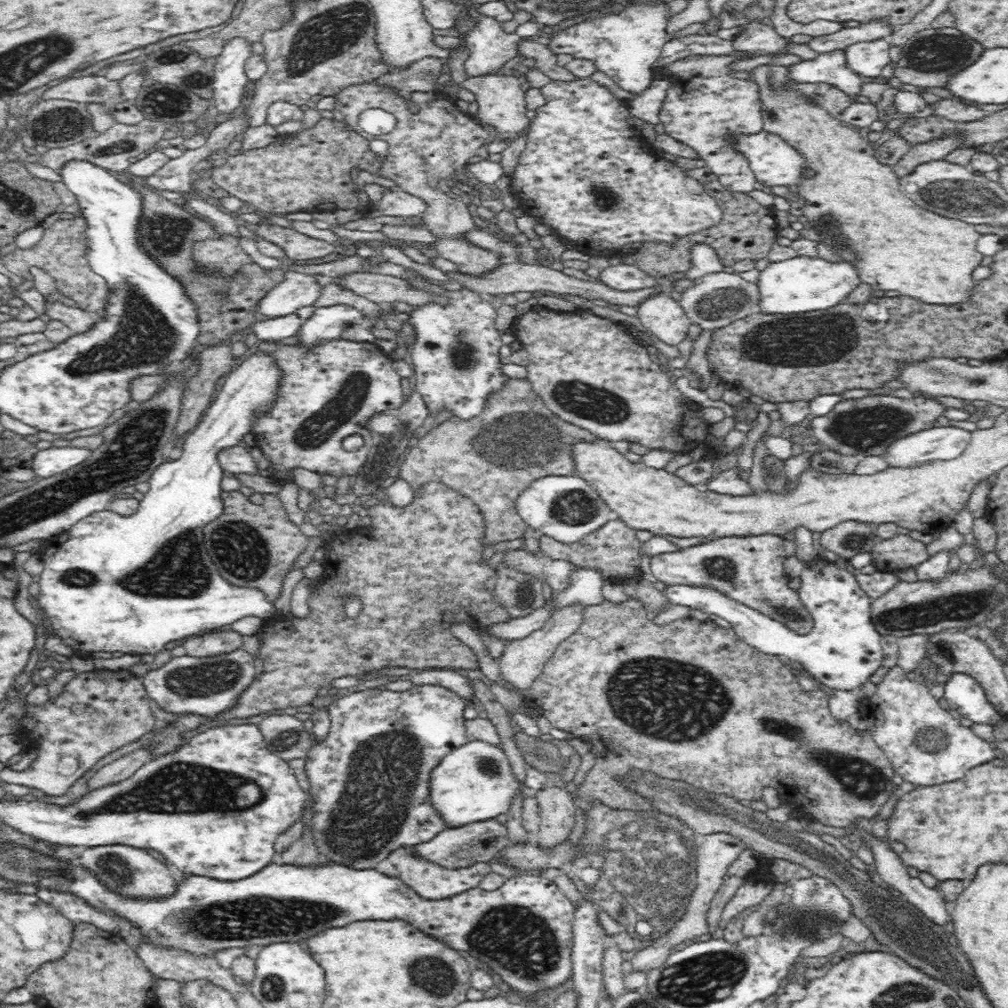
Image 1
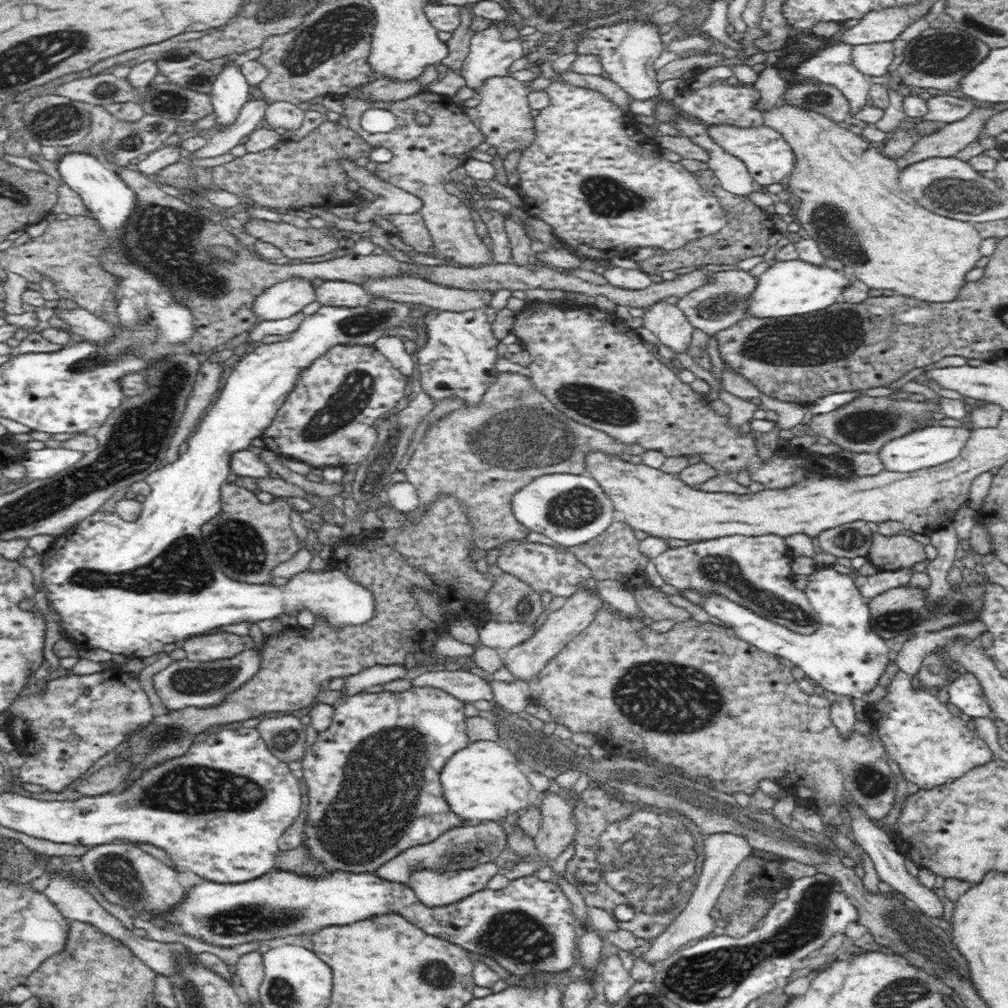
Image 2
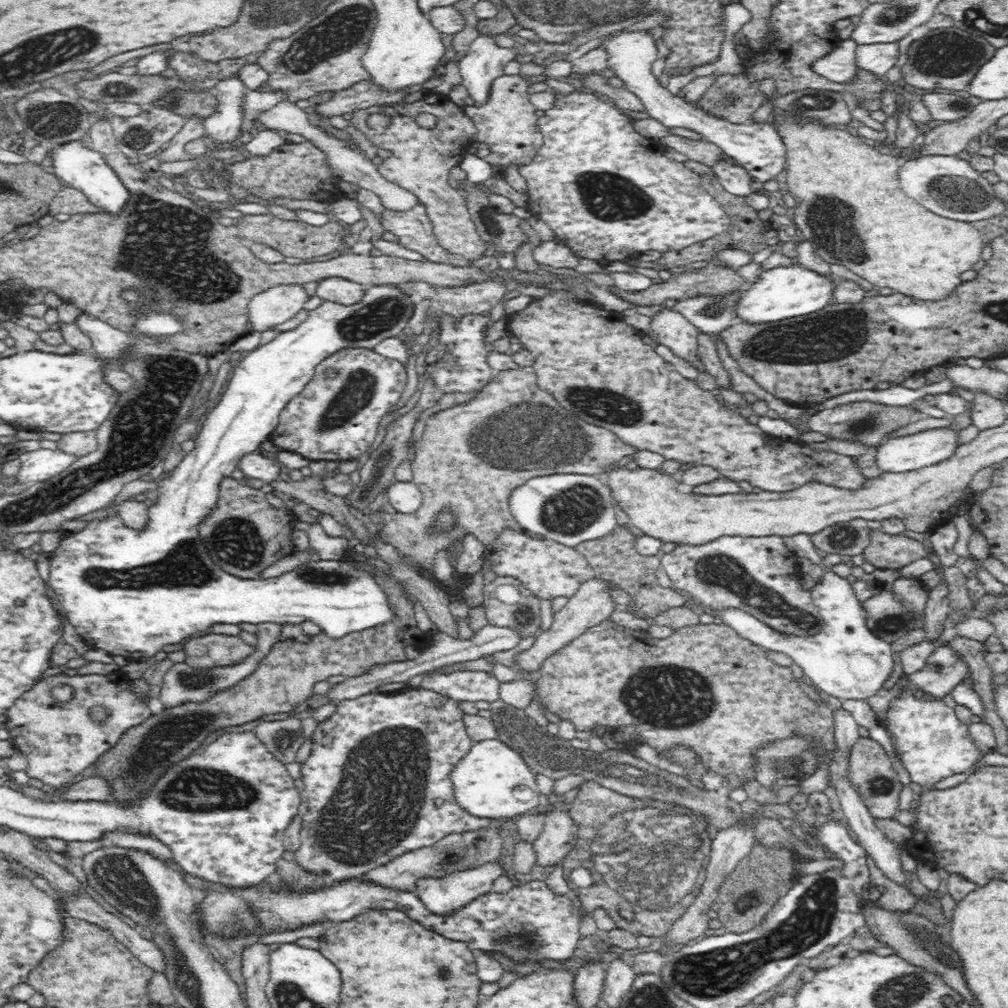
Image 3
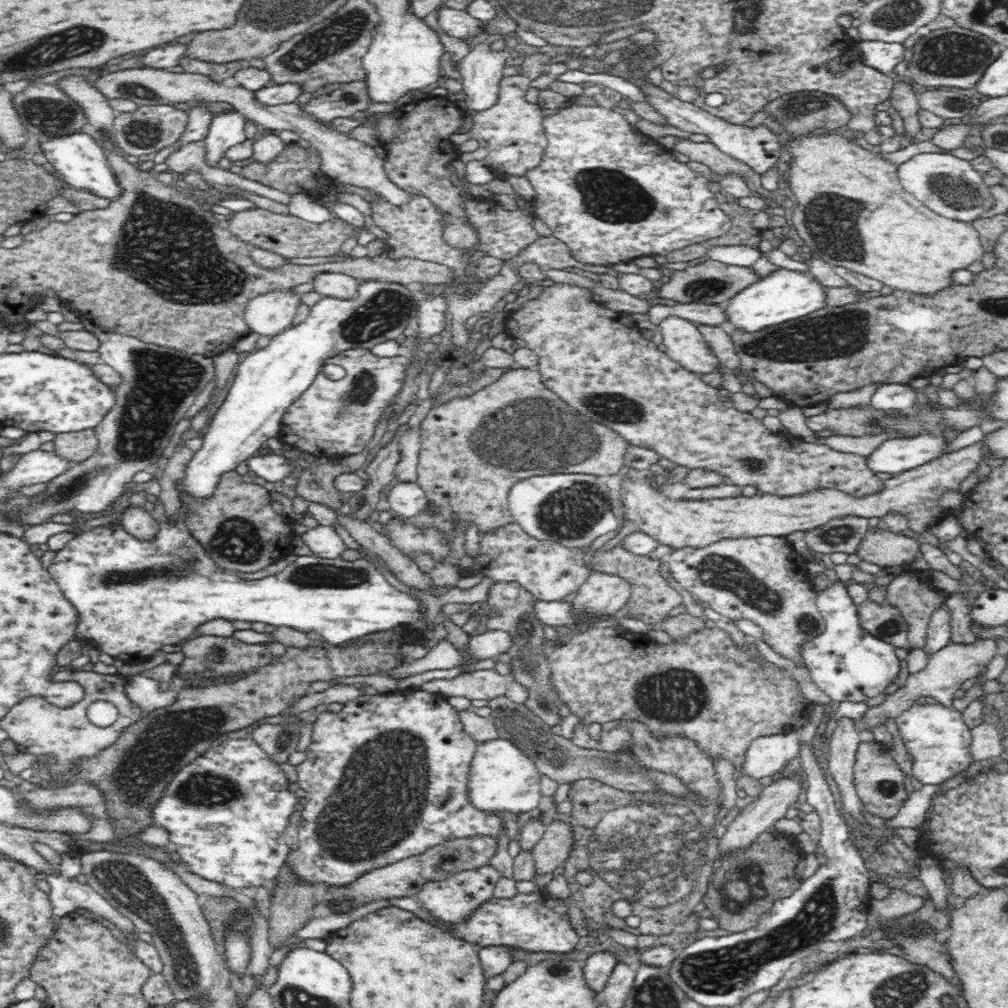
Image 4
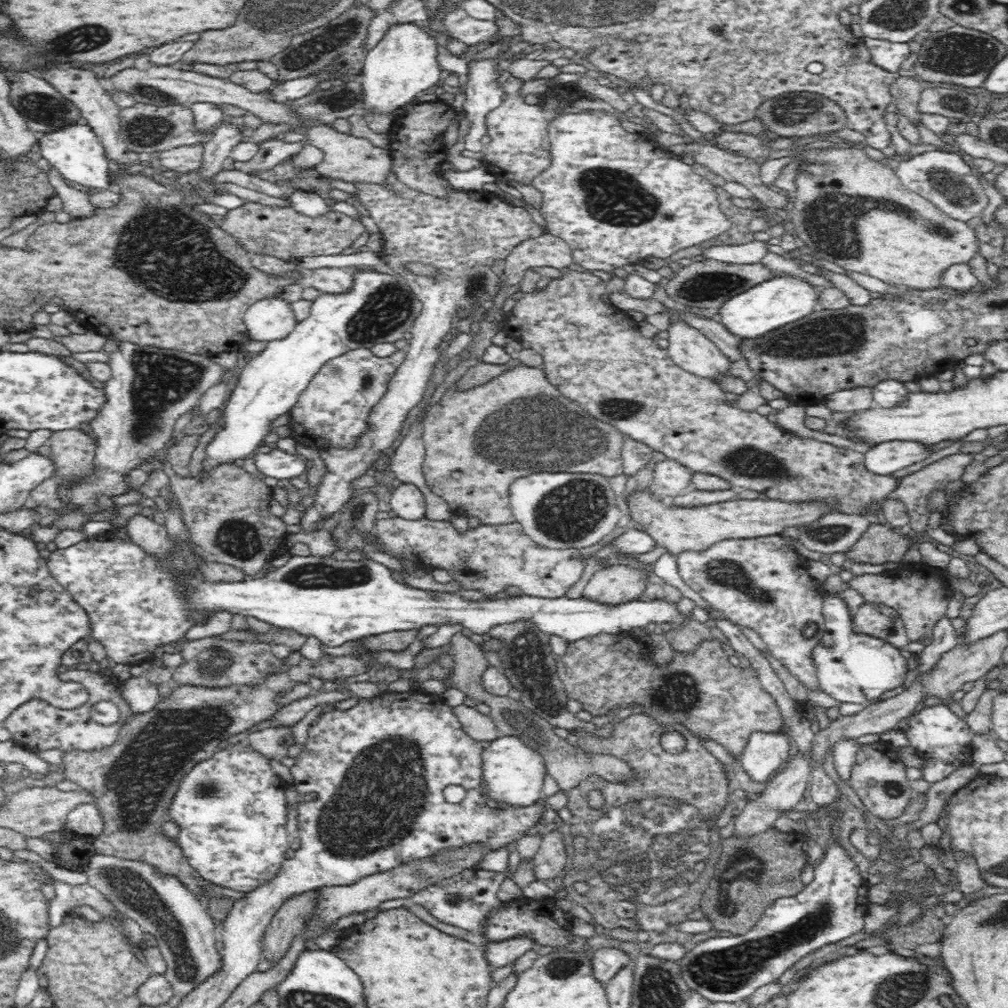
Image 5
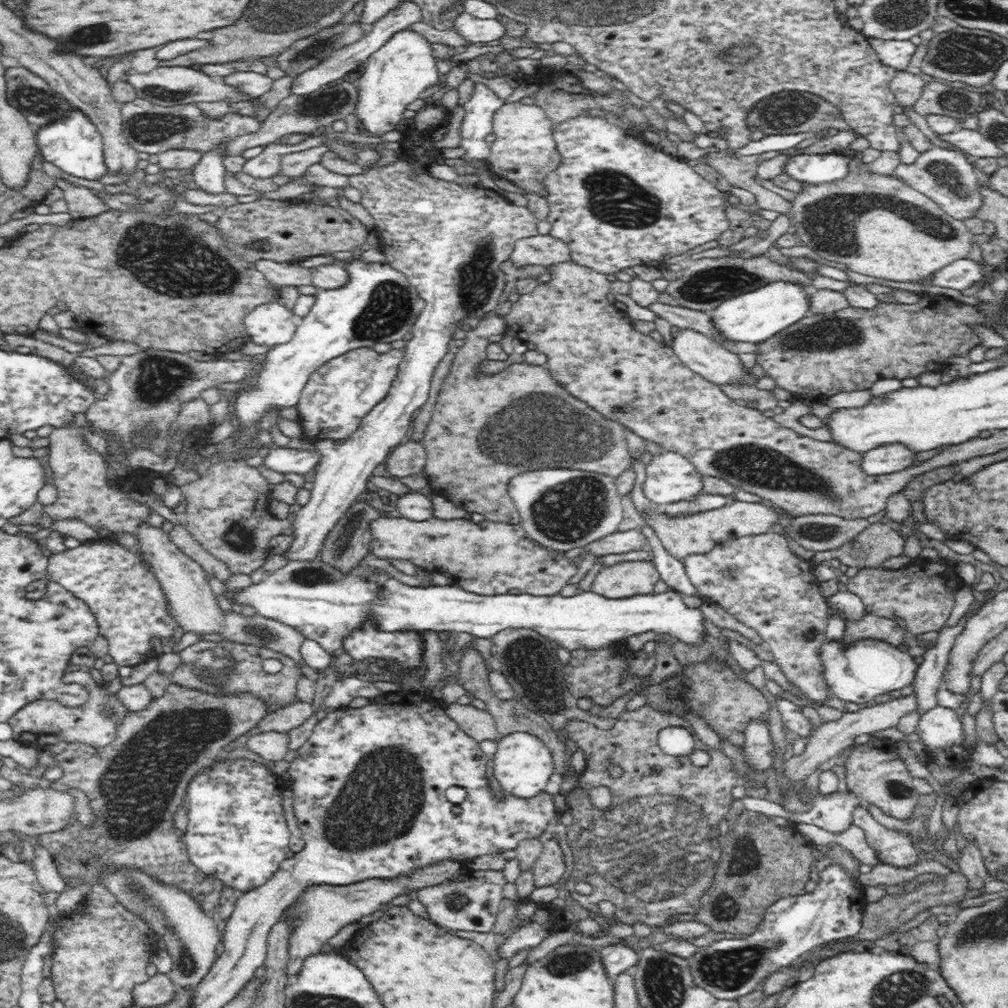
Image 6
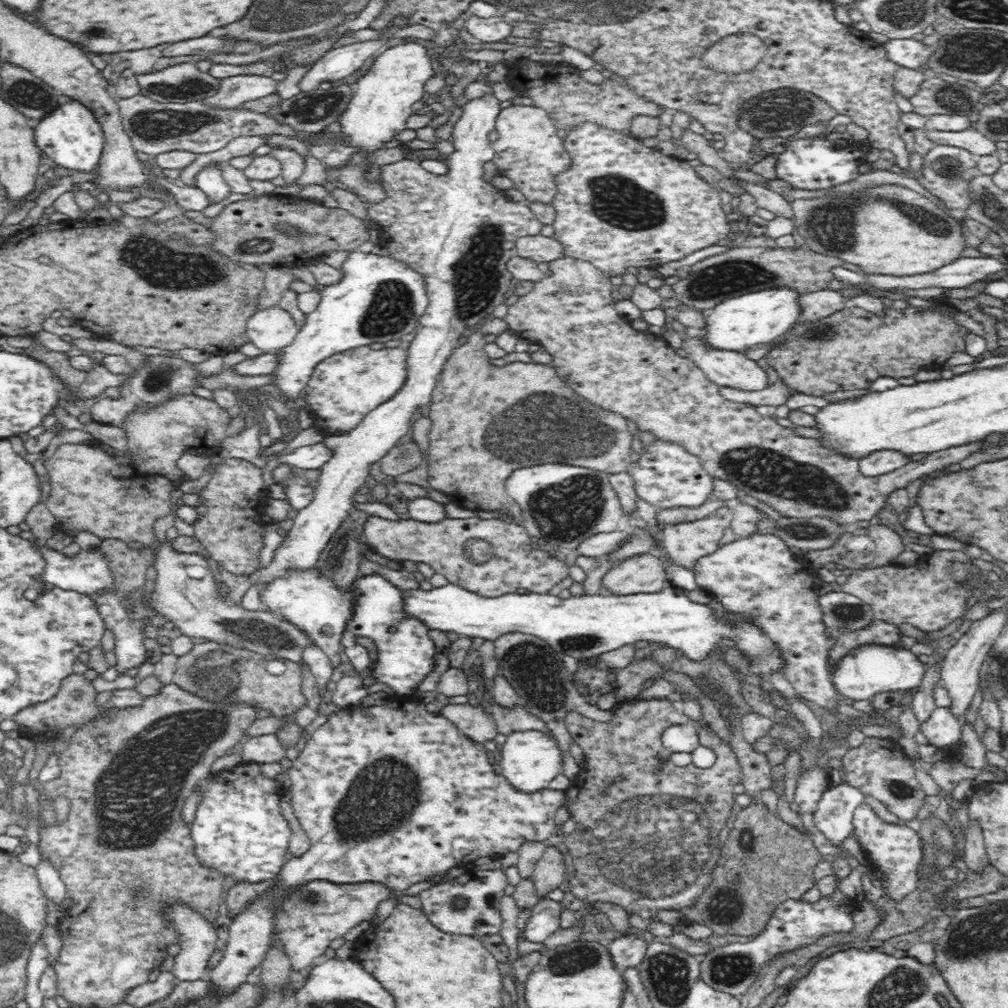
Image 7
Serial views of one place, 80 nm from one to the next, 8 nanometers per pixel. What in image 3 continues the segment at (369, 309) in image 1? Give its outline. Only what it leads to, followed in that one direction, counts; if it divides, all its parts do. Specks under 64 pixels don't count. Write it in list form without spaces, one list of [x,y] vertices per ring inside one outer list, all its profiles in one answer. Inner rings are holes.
[[[330,276],[318,281],[317,295],[324,301],[333,301],[340,305],[352,305],[364,294],[365,286],[346,280],[341,276]]]

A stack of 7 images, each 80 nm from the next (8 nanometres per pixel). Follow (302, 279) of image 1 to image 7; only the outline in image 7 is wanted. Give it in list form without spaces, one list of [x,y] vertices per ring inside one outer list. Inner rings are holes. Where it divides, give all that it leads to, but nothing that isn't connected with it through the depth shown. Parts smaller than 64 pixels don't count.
[[[279,306],[255,311],[246,320],[248,341],[265,353],[286,348],[293,343],[298,331],[290,313]]]

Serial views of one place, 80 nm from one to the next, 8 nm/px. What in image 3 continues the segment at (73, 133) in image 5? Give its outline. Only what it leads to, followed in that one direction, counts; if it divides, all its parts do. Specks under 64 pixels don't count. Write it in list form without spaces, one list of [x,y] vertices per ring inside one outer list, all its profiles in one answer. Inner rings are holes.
[[[82,138],[70,141],[62,145],[47,144],[51,151],[54,174],[65,185],[81,190],[92,204],[100,206],[102,210],[120,212],[130,198],[130,191],[126,189],[117,172],[114,172],[98,151],[86,148]]]

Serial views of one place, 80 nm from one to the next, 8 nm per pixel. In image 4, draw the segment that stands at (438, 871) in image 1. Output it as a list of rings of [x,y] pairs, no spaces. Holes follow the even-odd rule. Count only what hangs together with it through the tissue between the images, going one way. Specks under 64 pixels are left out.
[[[485,865],[477,870],[457,873],[443,881],[427,882],[416,898],[433,917],[446,923],[458,924],[466,921],[471,913],[491,900],[496,883],[502,877],[503,875],[498,870]]]

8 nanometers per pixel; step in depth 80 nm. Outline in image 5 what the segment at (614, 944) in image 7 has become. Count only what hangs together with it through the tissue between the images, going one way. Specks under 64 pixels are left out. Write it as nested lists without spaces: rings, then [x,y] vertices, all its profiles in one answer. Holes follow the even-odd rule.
[[[602,947],[592,951],[592,963],[594,963],[594,977],[601,983],[614,978],[622,971],[622,968],[632,967],[632,956],[615,947]]]

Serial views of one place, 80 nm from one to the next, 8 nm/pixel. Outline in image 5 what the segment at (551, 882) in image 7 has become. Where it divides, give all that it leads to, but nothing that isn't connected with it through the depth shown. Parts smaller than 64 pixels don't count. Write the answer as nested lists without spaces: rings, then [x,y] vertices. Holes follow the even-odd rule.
[[[550,832],[543,836],[538,854],[533,858],[536,881],[553,880],[560,876],[566,865],[562,834]]]

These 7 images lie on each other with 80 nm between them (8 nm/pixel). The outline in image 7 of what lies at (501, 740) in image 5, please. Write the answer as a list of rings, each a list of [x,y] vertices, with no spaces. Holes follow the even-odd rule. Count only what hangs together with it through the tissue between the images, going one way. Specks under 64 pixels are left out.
[[[520,730],[511,732],[506,737],[506,741],[502,746],[502,759],[499,760],[501,774],[505,776],[507,782],[511,784],[515,790],[519,792],[536,792],[542,788],[549,786],[550,782],[556,778],[564,766],[562,749],[558,746],[553,733],[546,734],[541,730]]]

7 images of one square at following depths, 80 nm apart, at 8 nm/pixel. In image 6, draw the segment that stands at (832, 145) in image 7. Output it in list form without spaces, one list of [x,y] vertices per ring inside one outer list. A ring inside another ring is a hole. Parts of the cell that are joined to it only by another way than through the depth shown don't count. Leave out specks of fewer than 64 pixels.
[[[842,153],[796,154],[796,156],[790,156],[788,161],[784,162],[782,172],[804,185],[823,185],[847,177],[850,161],[852,161],[850,157],[846,157],[846,154]]]

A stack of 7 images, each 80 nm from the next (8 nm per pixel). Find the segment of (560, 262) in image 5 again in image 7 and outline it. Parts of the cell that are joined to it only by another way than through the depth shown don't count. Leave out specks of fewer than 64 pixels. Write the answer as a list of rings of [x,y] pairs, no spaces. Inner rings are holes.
[[[540,235],[523,236],[516,240],[516,250],[522,258],[536,262],[552,262],[565,256],[562,244],[554,237]]]

